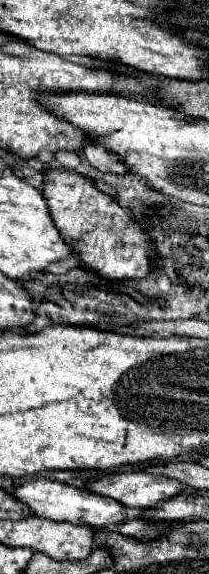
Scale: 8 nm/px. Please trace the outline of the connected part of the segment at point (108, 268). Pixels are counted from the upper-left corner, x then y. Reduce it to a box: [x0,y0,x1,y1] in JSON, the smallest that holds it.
[43,168,153,280]

